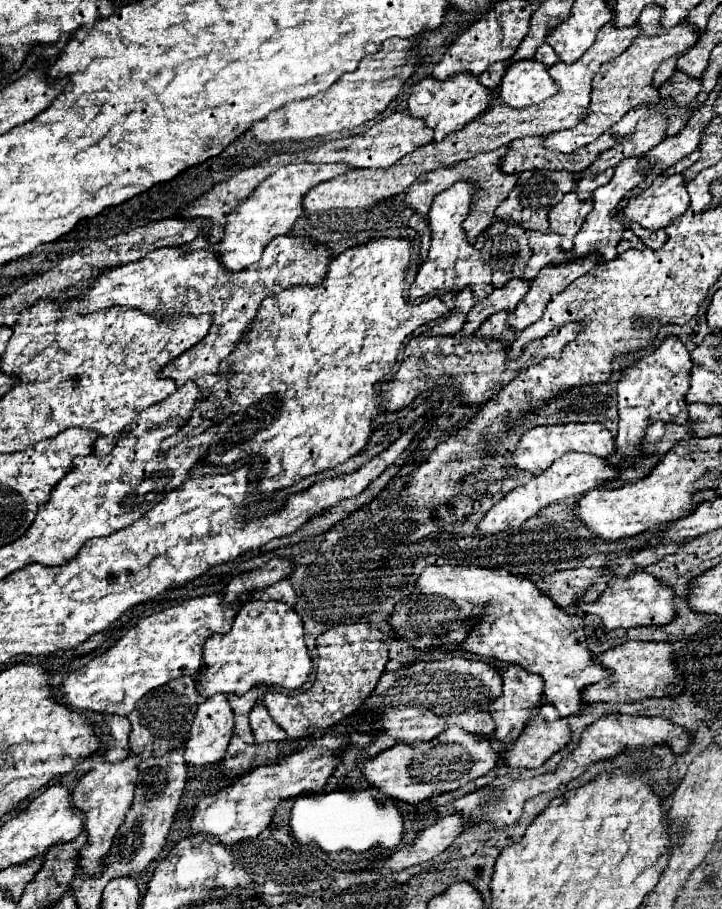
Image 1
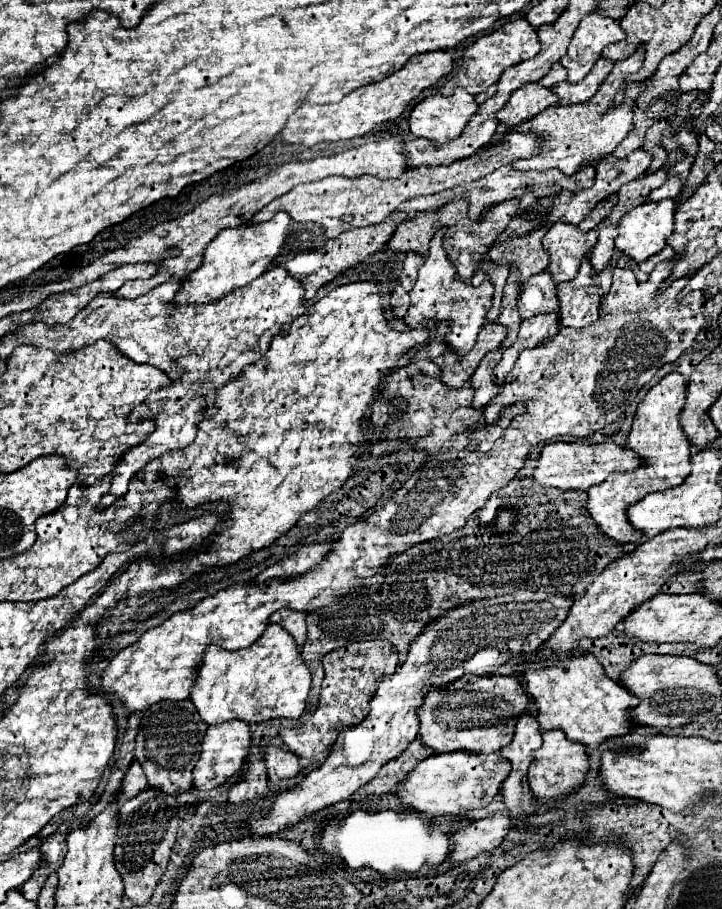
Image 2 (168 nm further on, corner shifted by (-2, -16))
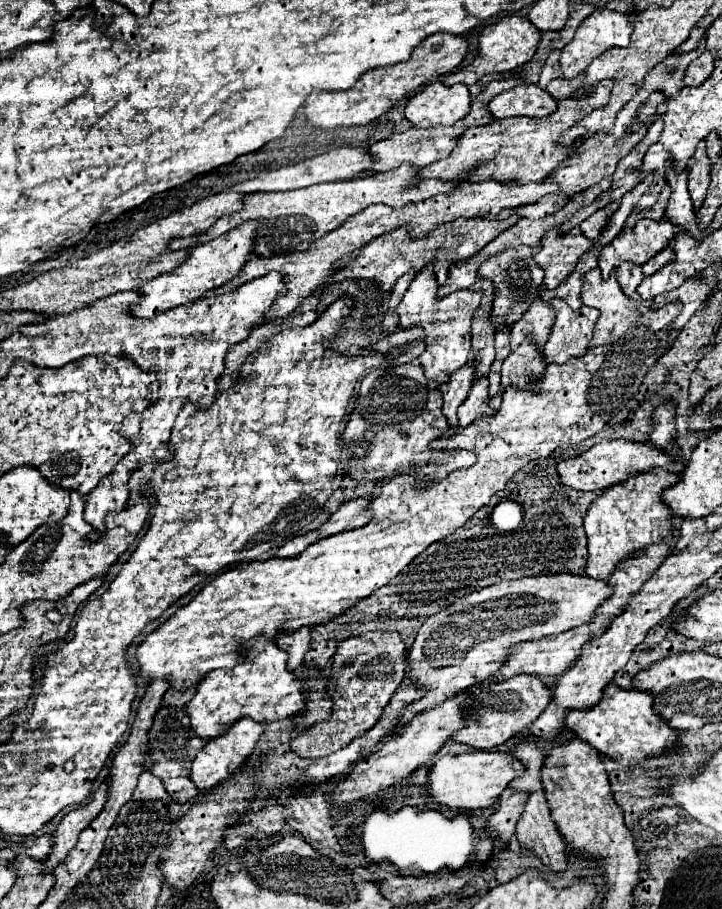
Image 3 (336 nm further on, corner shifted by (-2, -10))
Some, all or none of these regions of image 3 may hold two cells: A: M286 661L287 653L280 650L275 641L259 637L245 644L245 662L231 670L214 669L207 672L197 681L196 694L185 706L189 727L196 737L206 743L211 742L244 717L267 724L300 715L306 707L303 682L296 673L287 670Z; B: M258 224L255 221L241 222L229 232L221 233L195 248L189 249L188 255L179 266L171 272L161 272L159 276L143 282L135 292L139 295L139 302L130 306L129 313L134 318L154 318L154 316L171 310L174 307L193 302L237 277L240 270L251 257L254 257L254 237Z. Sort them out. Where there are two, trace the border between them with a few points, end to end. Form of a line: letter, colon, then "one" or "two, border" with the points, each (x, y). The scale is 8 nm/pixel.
A: one
B: one

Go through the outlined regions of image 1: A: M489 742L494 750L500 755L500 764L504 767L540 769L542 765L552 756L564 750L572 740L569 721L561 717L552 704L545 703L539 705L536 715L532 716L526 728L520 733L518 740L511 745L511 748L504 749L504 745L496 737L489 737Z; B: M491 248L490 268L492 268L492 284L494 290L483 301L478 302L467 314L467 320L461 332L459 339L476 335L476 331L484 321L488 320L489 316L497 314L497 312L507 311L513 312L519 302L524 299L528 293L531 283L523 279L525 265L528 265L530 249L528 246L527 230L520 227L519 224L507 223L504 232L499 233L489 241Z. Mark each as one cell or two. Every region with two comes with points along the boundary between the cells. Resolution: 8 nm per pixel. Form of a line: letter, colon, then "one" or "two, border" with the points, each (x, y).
A: one
B: two, border (522, 279), (514, 277), (501, 287), (494, 289)

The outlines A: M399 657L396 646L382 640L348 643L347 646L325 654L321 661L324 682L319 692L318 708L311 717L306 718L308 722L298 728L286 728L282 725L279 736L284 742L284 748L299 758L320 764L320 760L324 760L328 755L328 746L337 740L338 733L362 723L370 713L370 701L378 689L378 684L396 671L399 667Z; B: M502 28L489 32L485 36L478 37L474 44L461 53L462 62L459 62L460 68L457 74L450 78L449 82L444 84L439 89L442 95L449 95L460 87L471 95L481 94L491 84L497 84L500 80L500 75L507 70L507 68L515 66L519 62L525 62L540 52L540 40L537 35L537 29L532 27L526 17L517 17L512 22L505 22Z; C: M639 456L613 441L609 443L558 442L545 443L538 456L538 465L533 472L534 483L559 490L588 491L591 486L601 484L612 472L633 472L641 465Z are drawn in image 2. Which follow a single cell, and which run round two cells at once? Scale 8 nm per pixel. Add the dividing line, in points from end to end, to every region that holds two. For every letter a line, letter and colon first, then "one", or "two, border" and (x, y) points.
A: one
B: one
C: one

